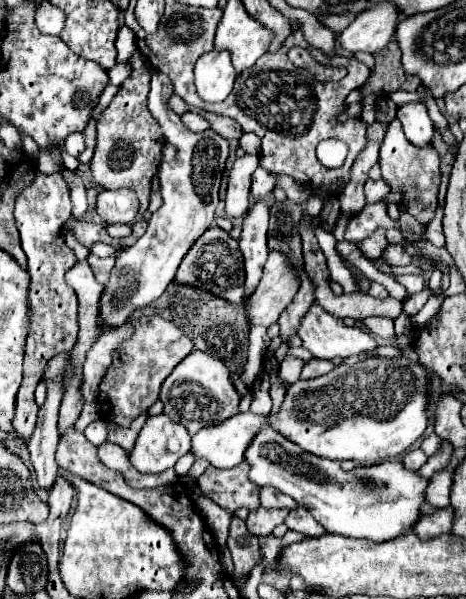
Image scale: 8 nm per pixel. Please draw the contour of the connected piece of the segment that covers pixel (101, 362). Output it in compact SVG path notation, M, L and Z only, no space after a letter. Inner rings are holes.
M126 324L115 331L107 331L89 349L87 359L85 359L85 367L83 367L85 381L81 387L81 395L87 403L97 399L99 383L101 383L107 367L111 365L113 353L121 343L133 335L133 332L134 329L130 324Z

